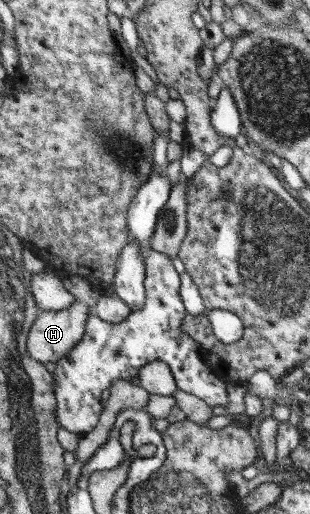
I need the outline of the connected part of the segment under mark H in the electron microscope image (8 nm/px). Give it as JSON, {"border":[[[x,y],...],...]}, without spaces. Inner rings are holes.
{"border":[[[65,275],[61,280],[62,285],[74,297],[74,302],[65,309],[41,312],[38,319],[34,321],[28,333],[28,354],[29,357],[35,358],[35,361],[55,363],[66,356],[66,353],[82,339],[83,332],[85,332],[85,321],[89,317],[88,313],[93,311],[95,302],[101,295],[95,285],[91,285],[81,276]]]}

